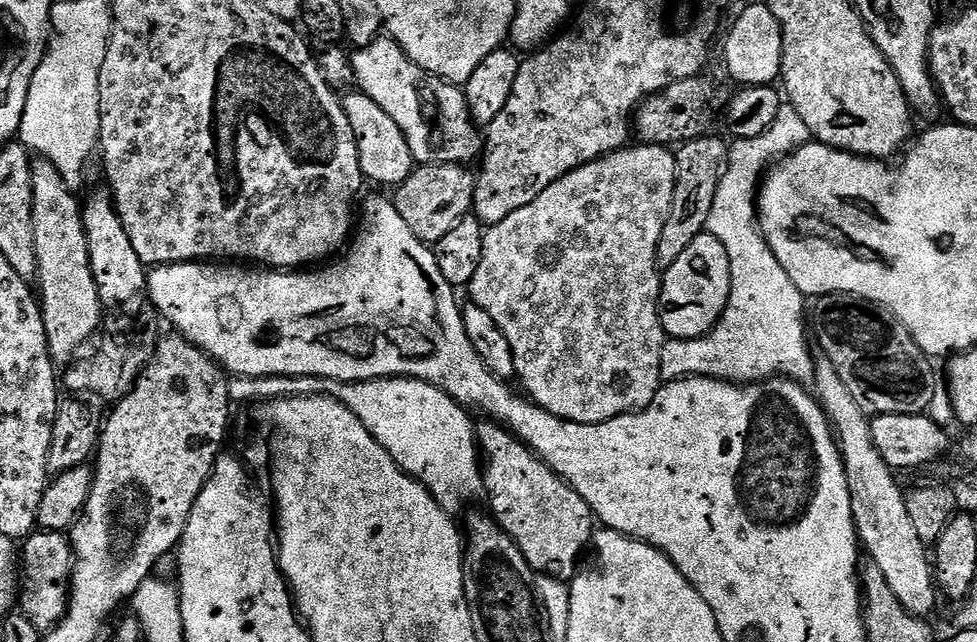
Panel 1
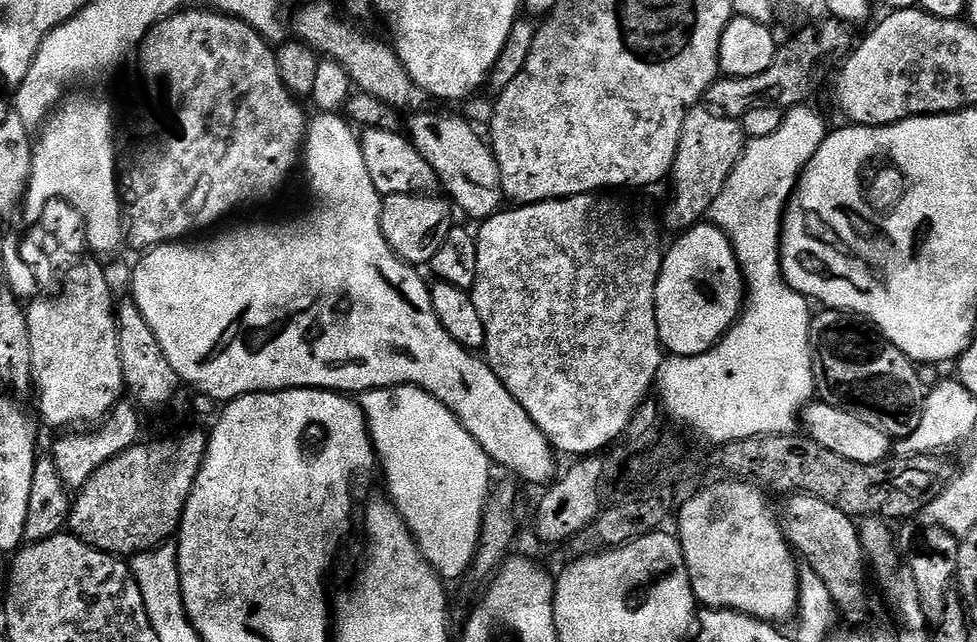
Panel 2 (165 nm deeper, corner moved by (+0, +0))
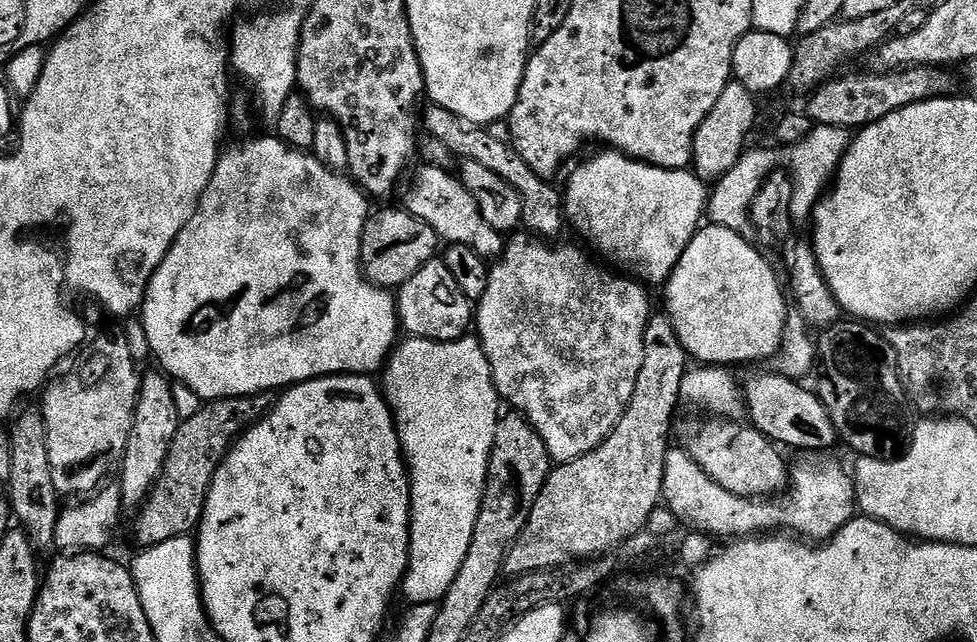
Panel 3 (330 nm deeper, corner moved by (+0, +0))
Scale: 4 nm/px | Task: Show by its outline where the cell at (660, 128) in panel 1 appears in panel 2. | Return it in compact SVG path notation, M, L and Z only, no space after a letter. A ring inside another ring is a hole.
M827 18L821 24L812 24L804 28L788 45L781 47L776 53L770 70L762 70L762 74L754 74L750 78L730 76L717 79L708 90L707 103L715 111L725 116L744 117L748 111L756 107L778 107L783 110L796 107L811 101L812 91L816 88L816 75L820 72L820 63L831 56L847 57L854 47L853 29L842 20Z

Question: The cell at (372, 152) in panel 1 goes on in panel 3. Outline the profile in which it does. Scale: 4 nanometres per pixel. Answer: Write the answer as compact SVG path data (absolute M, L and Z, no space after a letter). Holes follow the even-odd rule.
M427 166L421 167L421 169L421 172L416 176L416 181L412 184L412 189L408 192L406 210L414 218L426 222L426 226L430 226L430 230L434 230L445 245L468 246L470 250L474 250L474 254L479 256L485 258L499 257L504 250L505 237L498 230L494 230L494 226L490 226L490 222L486 222L486 218L482 218L482 214L478 210L478 202L472 197L470 190L466 190L464 183L446 169Z

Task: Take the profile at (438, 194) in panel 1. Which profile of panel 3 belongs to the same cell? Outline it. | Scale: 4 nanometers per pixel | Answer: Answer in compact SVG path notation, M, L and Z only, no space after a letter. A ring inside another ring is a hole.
M403 207L388 208L385 212L369 215L366 226L362 230L362 246L360 247L360 267L364 269L364 277L377 288L399 290L422 266L437 259L438 249L442 241L426 222L414 218Z

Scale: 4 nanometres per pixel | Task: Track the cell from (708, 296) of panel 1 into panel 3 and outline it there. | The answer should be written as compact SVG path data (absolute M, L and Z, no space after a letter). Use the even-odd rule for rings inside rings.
M713 223L701 227L690 246L686 246L682 258L678 258L678 266L674 266L670 278L663 285L663 311L674 322L674 334L678 334L678 342L682 342L689 357L697 365L756 364L759 360L770 359L771 356L773 359L784 345L790 304L786 299L781 277L780 280L776 277L767 258L759 252L761 249L751 248L744 238L733 228L723 228Z

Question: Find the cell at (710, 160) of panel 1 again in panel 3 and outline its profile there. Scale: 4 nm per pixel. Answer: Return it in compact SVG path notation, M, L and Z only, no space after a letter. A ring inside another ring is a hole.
M729 82L726 90L722 90L722 98L714 102L714 110L710 110L702 126L698 126L692 143L691 167L697 178L705 182L715 182L740 161L750 144L748 135L756 124L756 103L757 97L741 84Z

